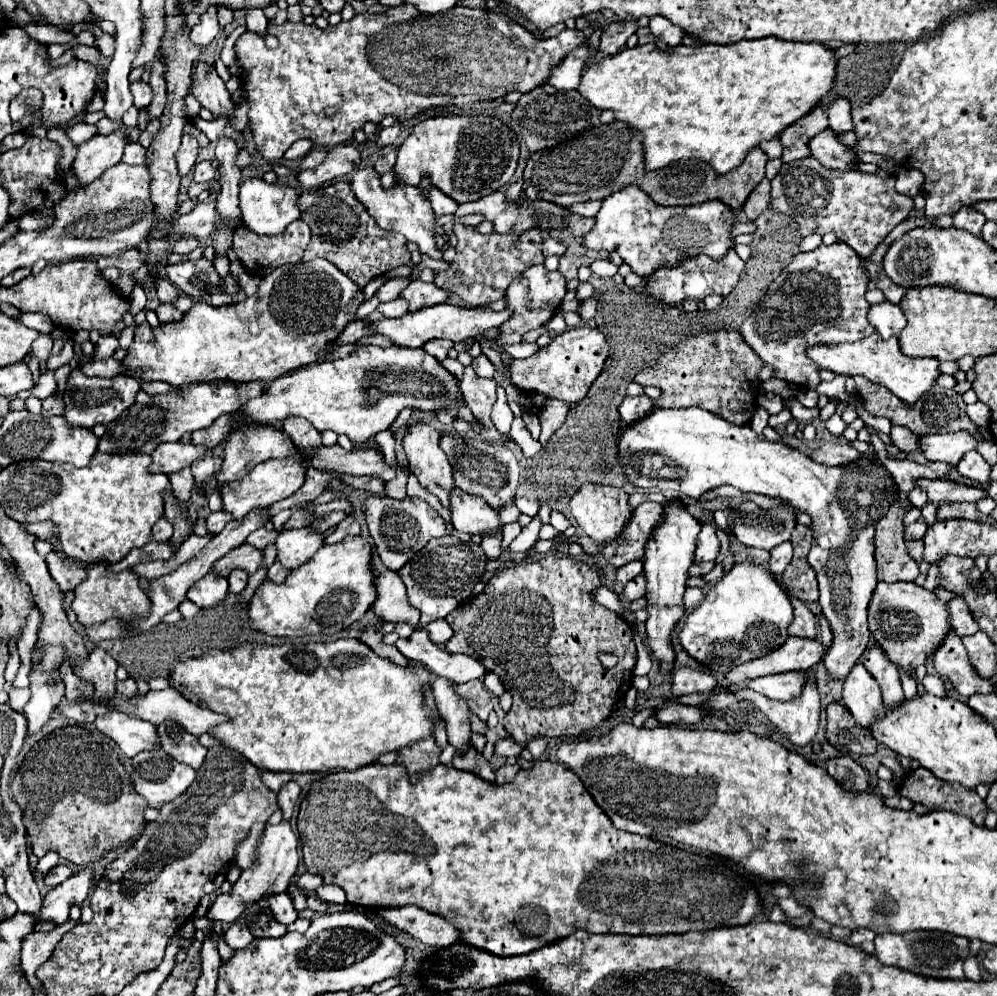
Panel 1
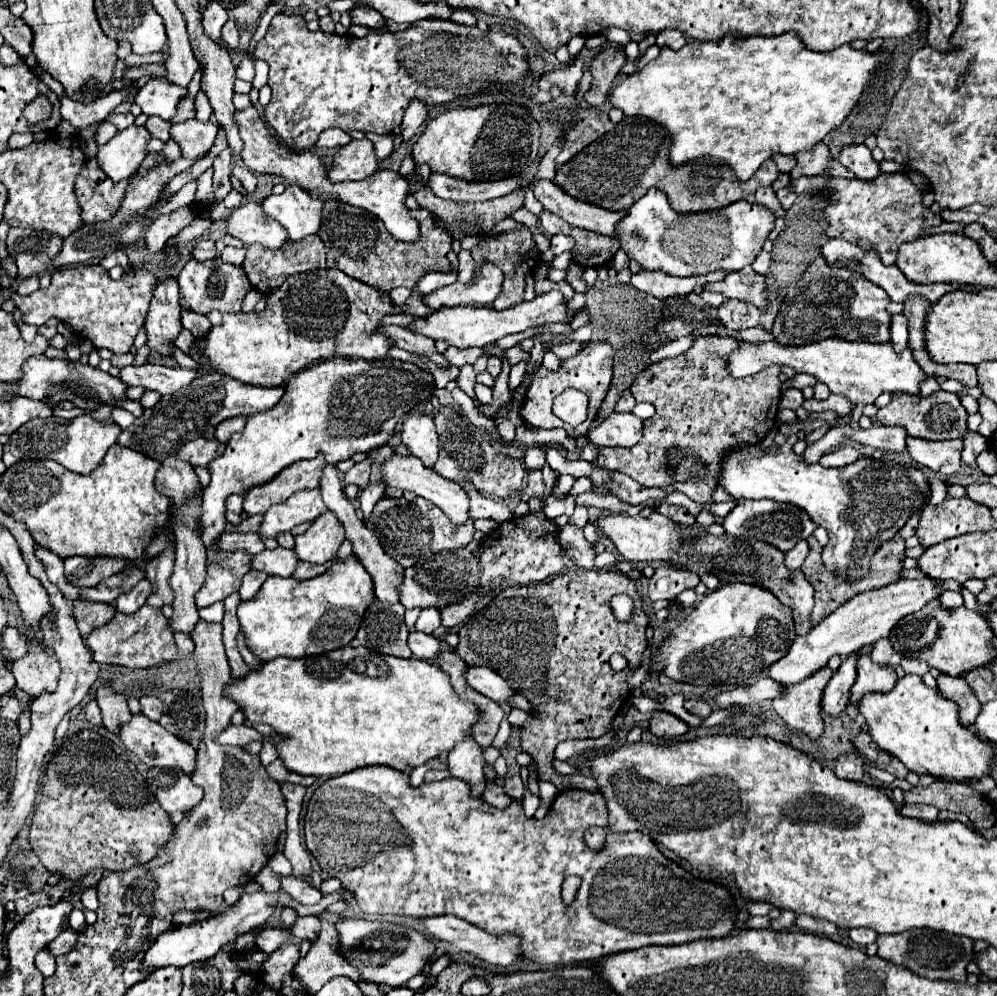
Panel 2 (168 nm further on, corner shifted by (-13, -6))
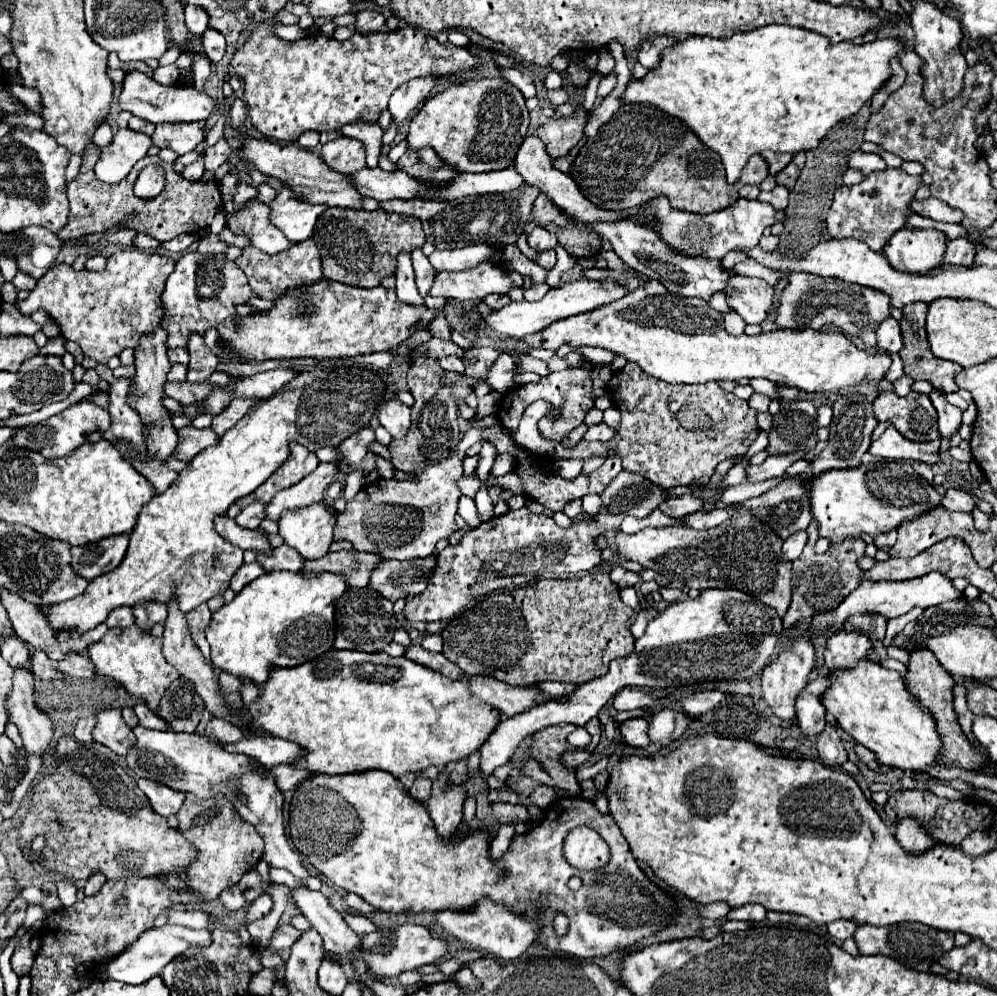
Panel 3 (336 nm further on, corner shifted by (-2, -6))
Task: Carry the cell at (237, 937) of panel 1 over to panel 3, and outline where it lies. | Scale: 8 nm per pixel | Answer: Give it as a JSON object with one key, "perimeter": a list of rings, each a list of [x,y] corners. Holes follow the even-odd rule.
{"perimeter":[[[278,926],[272,934],[270,940],[270,948],[272,950],[280,950],[280,948],[290,948],[298,938],[300,938],[300,930],[296,930],[294,926]]]}

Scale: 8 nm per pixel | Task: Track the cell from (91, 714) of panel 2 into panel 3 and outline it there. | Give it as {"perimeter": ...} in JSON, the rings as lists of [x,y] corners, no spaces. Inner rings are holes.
{"perimeter":[[[86,716],[78,722],[76,730],[74,730],[74,738],[82,744],[90,744],[92,742],[92,728],[96,726],[96,716]]]}

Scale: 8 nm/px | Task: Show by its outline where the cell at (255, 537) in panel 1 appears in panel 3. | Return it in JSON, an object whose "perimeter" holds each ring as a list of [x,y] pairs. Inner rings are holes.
{"perimeter":[[[122,606],[120,610],[112,610],[112,614],[108,616],[106,620],[106,626],[108,630],[114,630],[114,628],[128,628],[134,624],[134,614],[132,614],[132,608],[128,606]]]}

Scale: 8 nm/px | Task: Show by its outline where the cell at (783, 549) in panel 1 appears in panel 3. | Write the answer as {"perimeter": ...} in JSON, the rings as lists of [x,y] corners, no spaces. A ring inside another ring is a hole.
{"perimeter":[[[800,530],[800,532],[796,532],[796,534],[790,534],[790,536],[784,540],[784,544],[782,544],[782,554],[784,554],[784,558],[788,558],[788,560],[800,558],[800,554],[802,554],[802,550],[804,550],[804,546],[806,546],[806,540],[808,540],[808,532],[806,532],[806,530]]]}

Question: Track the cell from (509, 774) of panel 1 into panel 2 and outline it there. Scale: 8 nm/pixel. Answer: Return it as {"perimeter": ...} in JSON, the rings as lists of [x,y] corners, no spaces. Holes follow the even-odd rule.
{"perimeter":[[[515,774],[511,778],[505,778],[505,784],[503,784],[505,792],[513,798],[513,800],[521,800],[523,798],[523,782],[521,782],[521,776]]]}

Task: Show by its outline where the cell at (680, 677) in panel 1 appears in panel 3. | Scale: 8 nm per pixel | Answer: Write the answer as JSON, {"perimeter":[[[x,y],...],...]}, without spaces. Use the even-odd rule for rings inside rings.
{"perimeter":[[[660,710],[648,722],[648,738],[652,744],[670,746],[686,730],[686,716],[674,710]]]}

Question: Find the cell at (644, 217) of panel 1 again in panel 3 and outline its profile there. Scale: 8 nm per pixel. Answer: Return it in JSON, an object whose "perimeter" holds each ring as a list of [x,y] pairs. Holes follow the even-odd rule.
{"perimeter":[[[654,198],[642,208],[644,208],[644,214],[656,214],[656,218],[660,218],[658,234],[674,250],[680,250],[684,254],[708,254],[708,258],[724,258],[730,250],[744,252],[748,248],[754,248],[758,246],[758,240],[766,226],[786,220],[784,210],[776,210],[774,206],[762,204],[758,200],[744,200],[744,198],[736,200],[732,206],[724,208],[722,212],[712,212],[706,216],[674,210],[666,198]]]}

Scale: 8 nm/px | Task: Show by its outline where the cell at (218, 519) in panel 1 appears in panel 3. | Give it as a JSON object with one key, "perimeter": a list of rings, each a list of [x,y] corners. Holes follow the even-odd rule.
{"perimeter":[[[252,502],[250,506],[246,506],[246,508],[236,516],[236,524],[242,526],[242,528],[256,530],[264,518],[266,518],[266,504],[264,504],[264,502]]]}

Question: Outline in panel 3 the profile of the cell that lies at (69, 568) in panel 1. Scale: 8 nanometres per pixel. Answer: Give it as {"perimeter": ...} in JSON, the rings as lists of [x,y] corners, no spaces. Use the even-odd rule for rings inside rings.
{"perimeter":[[[116,534],[98,542],[76,546],[72,548],[72,568],[78,576],[92,580],[100,574],[114,570],[122,562],[126,548],[128,534]]]}

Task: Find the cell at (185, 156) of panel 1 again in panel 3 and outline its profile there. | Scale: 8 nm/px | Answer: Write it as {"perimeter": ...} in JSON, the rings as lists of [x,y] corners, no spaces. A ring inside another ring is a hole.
{"perimeter":[[[204,122],[158,124],[152,134],[152,142],[158,148],[170,148],[182,156],[204,142]]]}

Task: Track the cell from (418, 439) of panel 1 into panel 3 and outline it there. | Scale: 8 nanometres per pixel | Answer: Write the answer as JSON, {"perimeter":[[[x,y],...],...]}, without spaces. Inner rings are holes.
{"perimeter":[[[396,396],[386,400],[376,412],[378,422],[392,434],[392,438],[402,438],[410,426],[410,408],[402,404]]]}

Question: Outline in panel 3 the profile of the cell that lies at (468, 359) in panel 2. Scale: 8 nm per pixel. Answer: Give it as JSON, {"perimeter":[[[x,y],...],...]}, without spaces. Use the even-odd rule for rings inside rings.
{"perimeter":[[[444,356],[438,358],[438,364],[446,370],[446,372],[456,372],[456,374],[464,374],[464,362],[458,356]]]}

